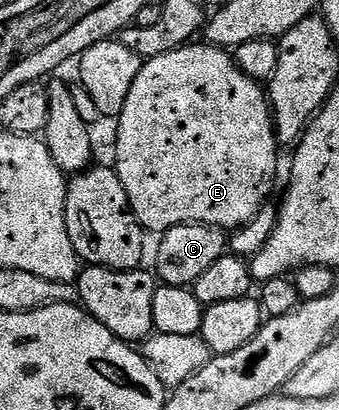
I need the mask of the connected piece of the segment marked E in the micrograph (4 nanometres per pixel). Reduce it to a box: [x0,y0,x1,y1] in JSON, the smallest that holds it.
[114,41,278,233]

